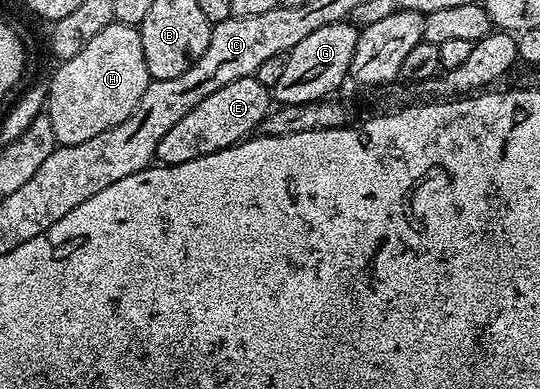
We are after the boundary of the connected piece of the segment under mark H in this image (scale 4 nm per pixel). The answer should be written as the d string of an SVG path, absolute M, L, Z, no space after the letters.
M117 21L100 29L100 33L96 33L96 37L92 37L92 41L88 41L88 45L84 45L84 49L76 53L76 57L61 60L57 66L54 76L48 79L44 111L52 121L56 141L64 147L80 145L80 141L89 141L90 138L96 137L96 133L104 133L120 125L120 121L124 121L138 108L138 102L144 97L144 89L148 89L148 85L152 82L148 65L144 65L141 30Z

